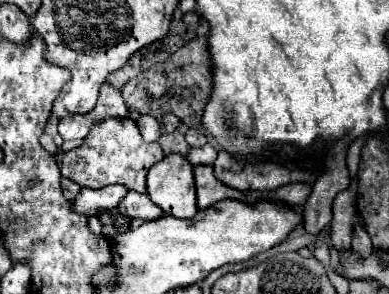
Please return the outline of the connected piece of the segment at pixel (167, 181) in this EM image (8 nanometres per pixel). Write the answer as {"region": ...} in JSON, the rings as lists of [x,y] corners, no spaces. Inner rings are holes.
{"region":[[[177,153],[165,155],[147,173],[147,195],[167,215],[193,217],[199,211],[193,165]]]}

